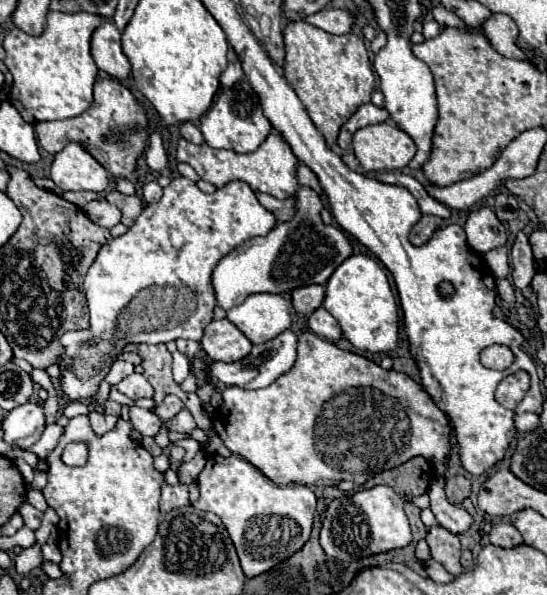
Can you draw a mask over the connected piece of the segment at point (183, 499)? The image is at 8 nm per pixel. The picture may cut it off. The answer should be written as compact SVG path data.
M163 483L161 489L160 511L164 514L169 511L189 504L189 489L183 483L178 483L175 486L170 486Z

